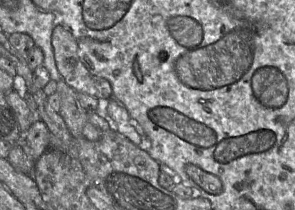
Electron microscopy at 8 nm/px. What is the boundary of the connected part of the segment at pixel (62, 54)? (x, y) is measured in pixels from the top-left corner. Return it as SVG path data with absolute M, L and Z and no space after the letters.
M61 24L56 25L51 42L57 69L67 85L97 99L112 98L110 82L89 72L78 55L78 44L70 31Z

